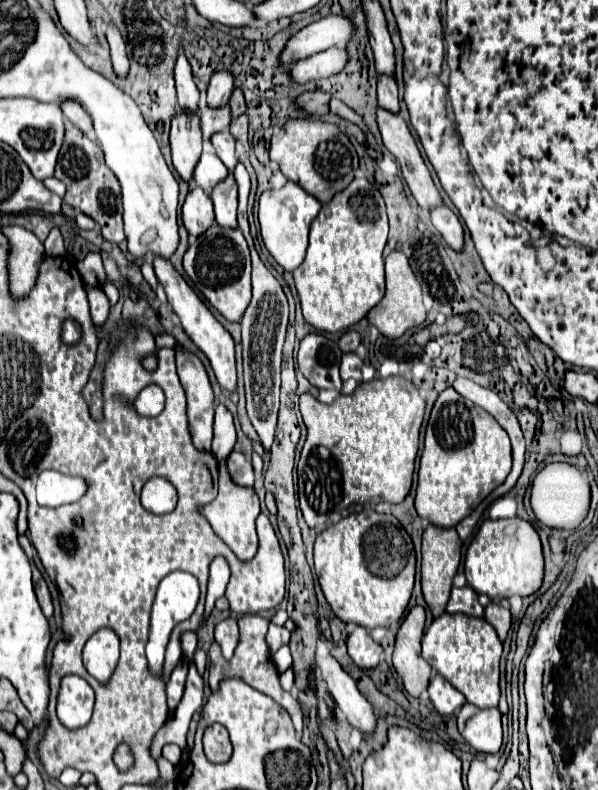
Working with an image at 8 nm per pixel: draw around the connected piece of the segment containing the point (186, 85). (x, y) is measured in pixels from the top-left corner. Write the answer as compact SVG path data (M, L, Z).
M180 53L178 61L176 61L174 75L176 75L176 89L178 89L178 109L196 113L198 111L200 93L198 93L198 87L196 87L194 77L192 77L190 63L186 61L184 53Z

